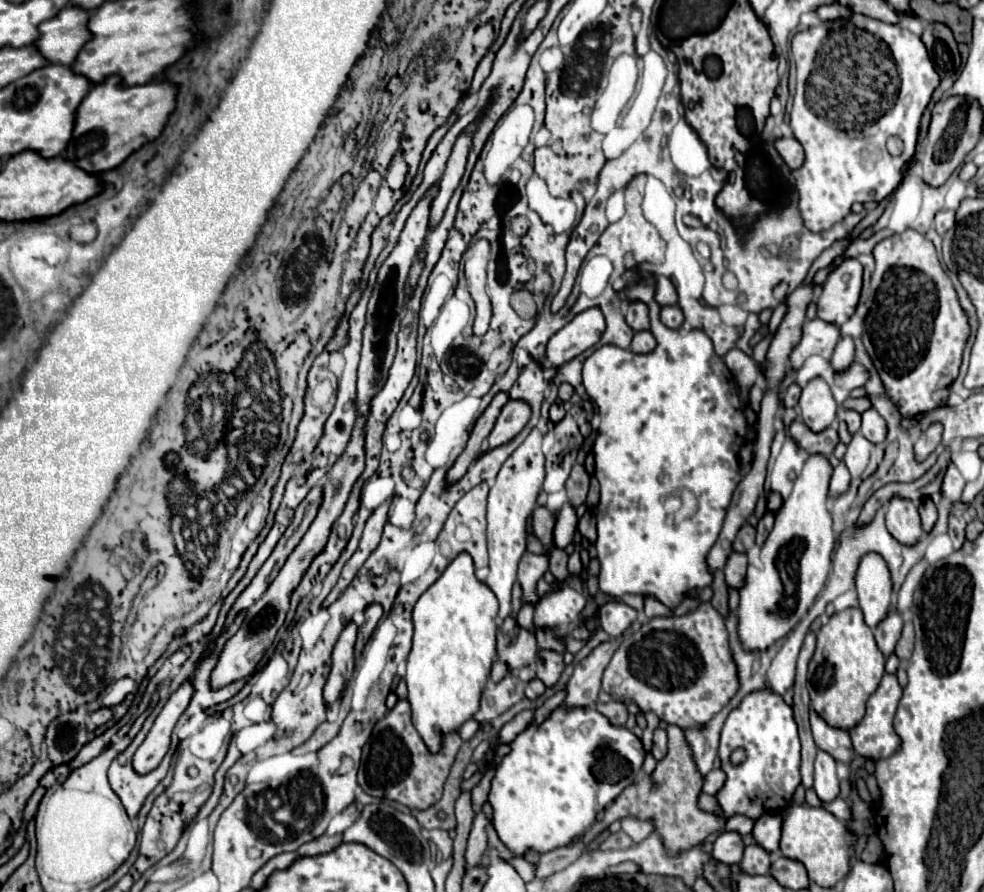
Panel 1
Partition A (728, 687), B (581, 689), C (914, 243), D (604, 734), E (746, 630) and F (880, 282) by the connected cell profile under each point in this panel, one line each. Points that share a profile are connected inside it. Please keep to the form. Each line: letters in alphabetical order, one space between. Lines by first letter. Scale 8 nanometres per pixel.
A
B
C F
D
E

